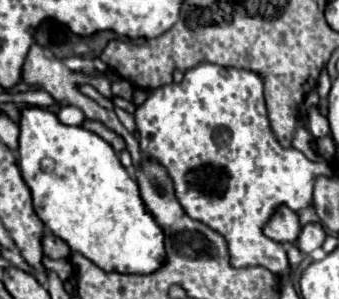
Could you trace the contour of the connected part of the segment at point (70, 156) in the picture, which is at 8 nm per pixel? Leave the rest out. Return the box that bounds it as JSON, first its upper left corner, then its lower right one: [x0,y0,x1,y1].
[19,108,165,274]

